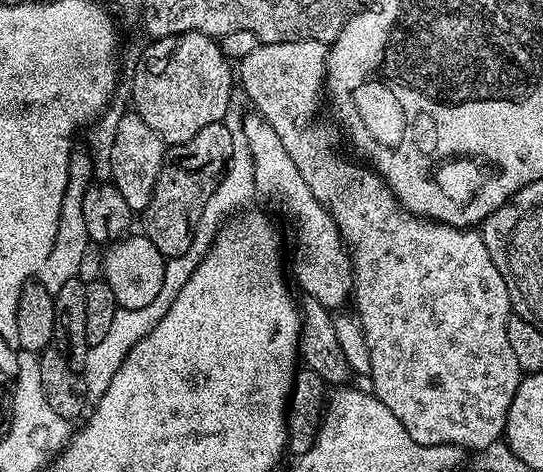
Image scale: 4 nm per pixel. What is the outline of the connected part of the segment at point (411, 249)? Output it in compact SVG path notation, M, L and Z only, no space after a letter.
M297 41L296 43L268 43L259 44L252 55L244 55L244 59L237 62L236 77L240 82L240 89L250 96L250 101L256 113L267 120L276 129L284 150L292 157L296 170L304 177L305 183L311 188L312 195L319 201L332 219L335 220L339 235L345 241L345 246L353 258L353 292L352 306L356 314L356 320L361 325L366 336L366 347L370 350L369 380L374 380L372 392L375 397L388 407L400 419L404 431L416 439L421 445L459 445L463 451L486 450L490 444L497 442L503 436L508 419L508 411L512 399L516 395L518 385L524 376L520 363L516 363L516 354L508 344L508 319L512 315L510 308L510 296L508 287L504 283L504 275L496 271L496 263L492 263L492 255L488 255L488 247L484 247L484 239L477 228L467 227L458 229L454 225L445 225L439 221L428 221L424 217L415 217L413 213L407 213L394 198L394 193L386 186L386 182L369 167L361 169L350 161L338 161L334 149L330 146L336 129L333 124L325 125L317 121L314 116L318 113L318 104L324 101L324 86L326 84L326 54L328 45L325 41Z

